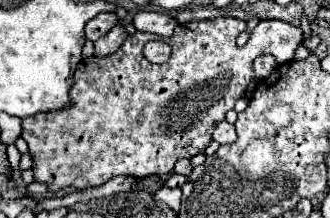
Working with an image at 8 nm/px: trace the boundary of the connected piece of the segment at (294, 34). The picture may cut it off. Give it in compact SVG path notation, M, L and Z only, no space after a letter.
M218 17L212 21L190 21L174 29L174 35L164 39L172 47L172 55L162 65L152 65L142 49L148 41L158 39L154 35L136 31L128 35L118 51L106 57L88 57L80 61L74 71L74 85L70 91L72 105L58 113L38 113L34 117L22 119L22 139L30 147L32 171L38 183L46 183L48 191L56 193L66 187L88 189L100 187L116 175L170 175L178 159L190 159L212 141L214 125L220 123L226 111L234 109L234 103L244 97L246 87L257 81L252 69L252 61L260 55L274 55L278 63L288 63L294 57L296 47L302 43L302 29L286 21L270 19L260 21L248 37L244 47L236 45L236 37L242 31L236 31L234 17Z

